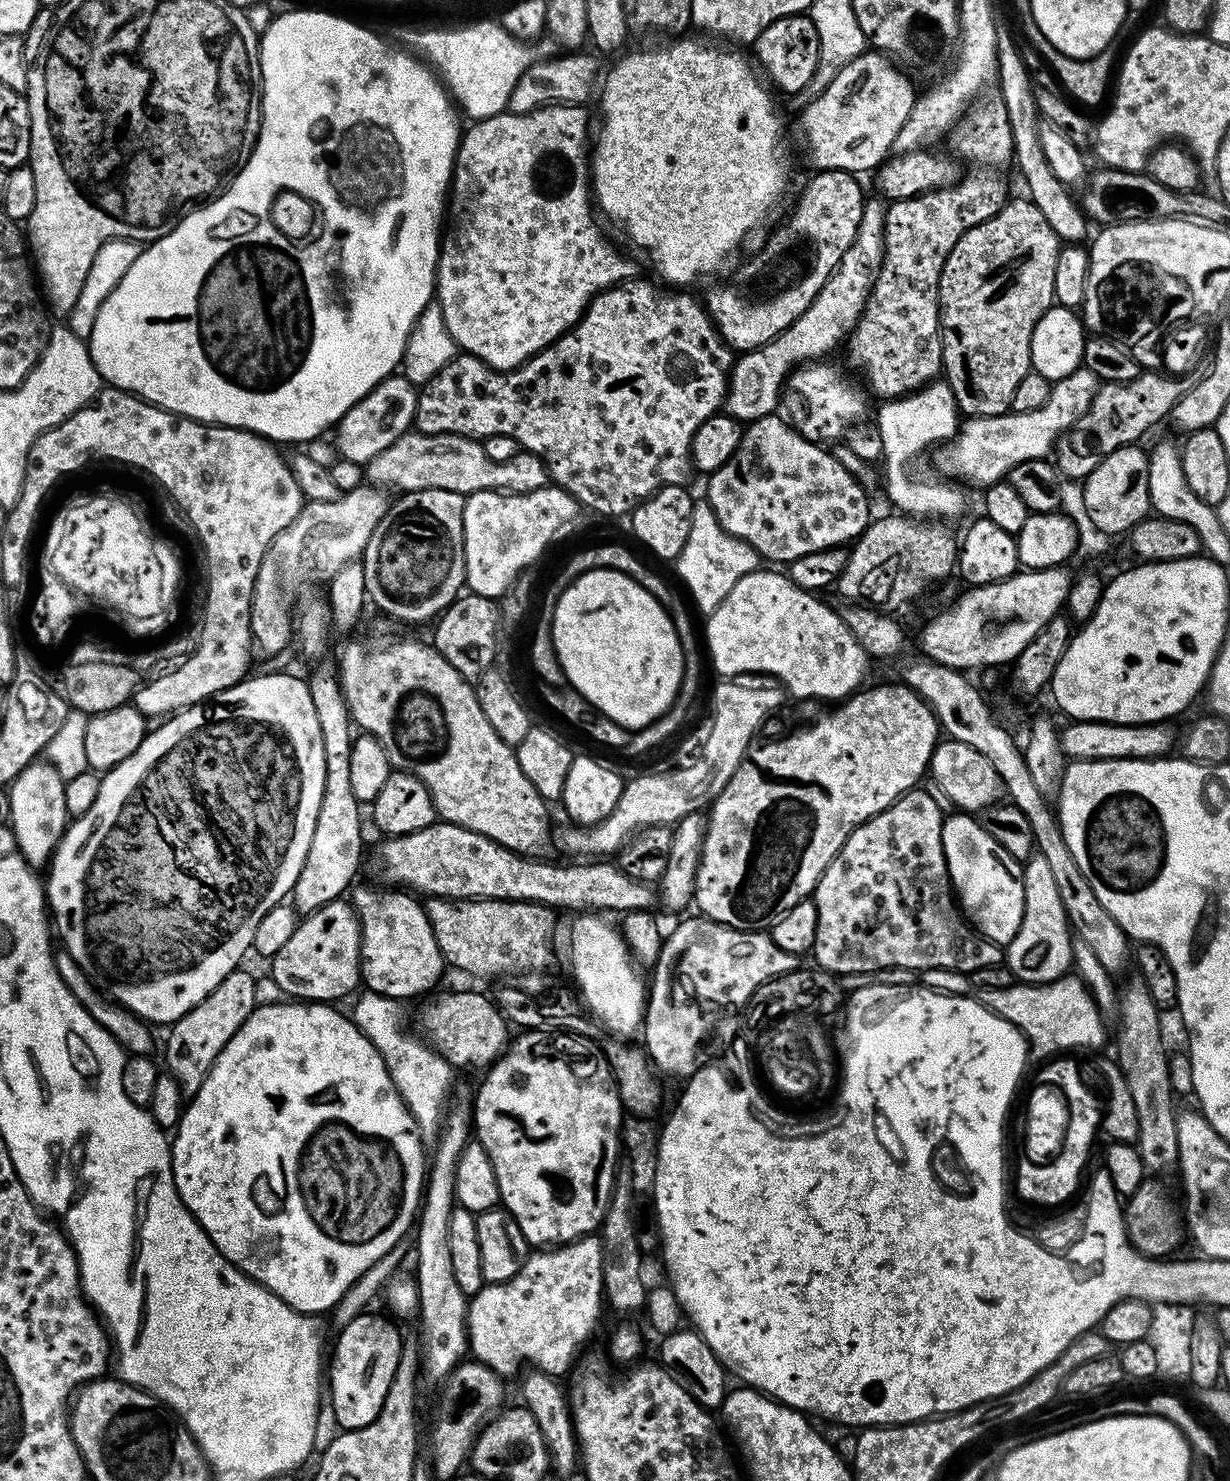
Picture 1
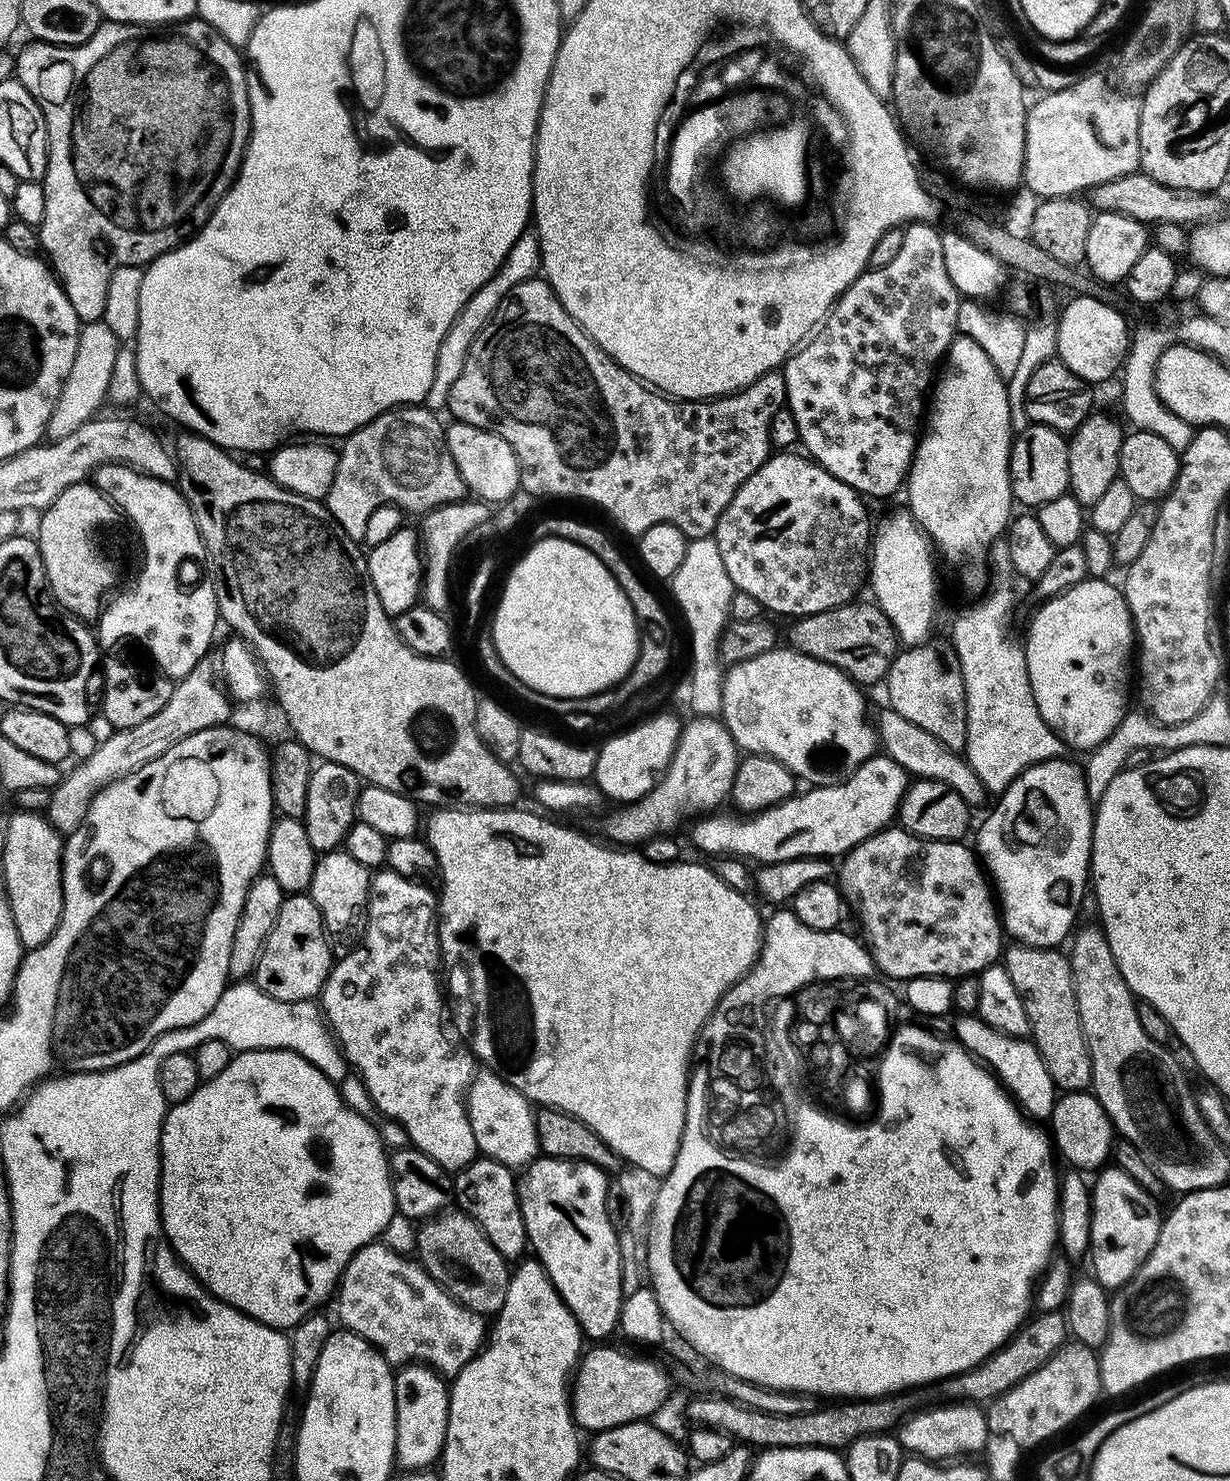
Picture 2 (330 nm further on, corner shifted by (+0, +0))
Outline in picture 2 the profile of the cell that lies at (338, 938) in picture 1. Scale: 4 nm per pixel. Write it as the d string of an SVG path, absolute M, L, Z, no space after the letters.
M307 894L285 895L274 922L274 930L264 940L264 949L256 963L254 982L270 998L298 1002L319 997L334 963L333 945L324 927L324 919Z

